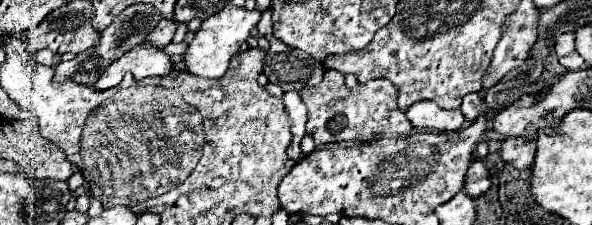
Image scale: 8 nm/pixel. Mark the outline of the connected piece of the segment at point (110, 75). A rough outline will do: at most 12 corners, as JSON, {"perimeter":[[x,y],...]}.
{"perimeter":[[140,44],[96,80],[108,90],[130,72],[134,80],[164,76],[172,60],[162,48]]}

